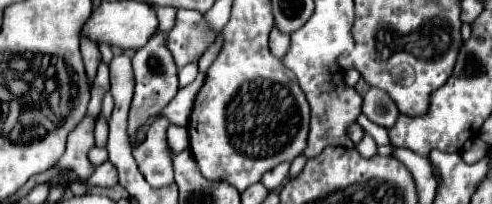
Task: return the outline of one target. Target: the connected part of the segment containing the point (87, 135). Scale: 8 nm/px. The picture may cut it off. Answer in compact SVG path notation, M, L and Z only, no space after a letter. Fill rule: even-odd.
M83 118L79 122L79 126L75 126L75 130L71 130L63 158L59 160L59 164L55 164L57 168L71 168L82 179L89 177L89 174L93 172L93 166L87 160L87 152L95 144L95 140L93 140L93 124L95 123L95 118Z

